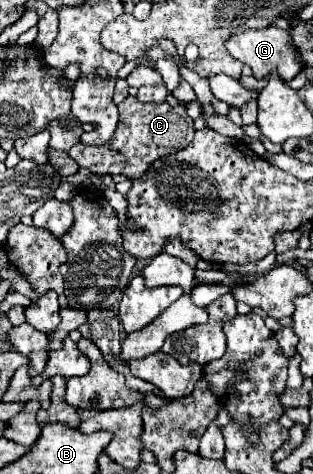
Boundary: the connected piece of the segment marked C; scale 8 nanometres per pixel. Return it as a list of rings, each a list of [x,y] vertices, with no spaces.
[[[126,97],[120,105],[120,123],[116,135],[110,143],[102,147],[90,147],[76,143],[68,155],[84,169],[102,175],[102,173],[124,173],[130,179],[138,179],[148,171],[148,165],[164,155],[180,151],[194,139],[194,121],[186,113],[186,105],[170,103],[142,103],[138,97]]]

